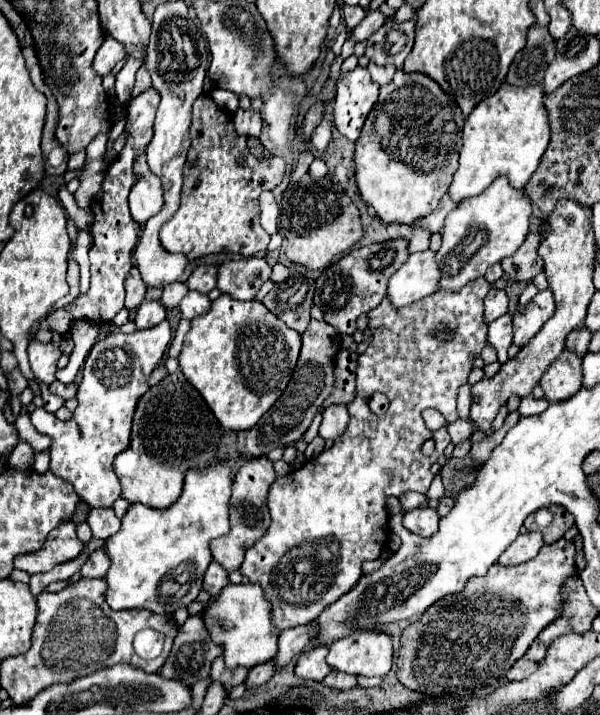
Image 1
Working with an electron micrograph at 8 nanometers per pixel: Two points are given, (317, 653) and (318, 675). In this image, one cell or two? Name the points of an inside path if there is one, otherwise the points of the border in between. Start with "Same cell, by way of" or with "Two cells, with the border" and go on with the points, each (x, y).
Same cell, by way of (313, 664)

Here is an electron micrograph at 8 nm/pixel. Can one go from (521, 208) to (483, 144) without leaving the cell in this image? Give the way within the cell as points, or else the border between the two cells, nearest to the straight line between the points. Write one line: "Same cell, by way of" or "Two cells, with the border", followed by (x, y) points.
Two cells, with the border (458, 202), (479, 195), (481, 191), (492, 185), (497, 177), (502, 176), (507, 176), (515, 189), (524, 189)

